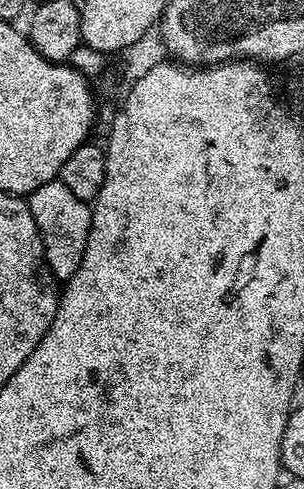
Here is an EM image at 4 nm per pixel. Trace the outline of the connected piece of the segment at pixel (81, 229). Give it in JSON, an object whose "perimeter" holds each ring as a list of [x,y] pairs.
{"perimeter":[[[57,178],[45,186],[37,186],[37,190],[33,190],[26,197],[26,202],[33,214],[33,222],[37,222],[49,270],[56,281],[67,281],[73,274],[77,274],[77,266],[81,266],[81,258],[85,258],[85,246],[89,242],[91,229],[92,205],[77,198],[77,194],[71,193],[69,186],[65,186]]]}

